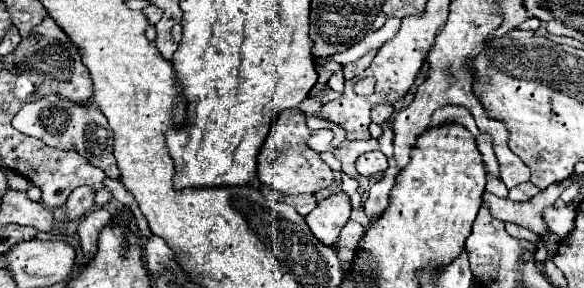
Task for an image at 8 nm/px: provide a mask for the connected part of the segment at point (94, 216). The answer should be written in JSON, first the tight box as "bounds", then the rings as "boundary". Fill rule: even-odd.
{"bounds":[77,207,111,259],"boundary":[[[105,207],[87,213],[79,221],[77,235],[79,235],[81,249],[83,249],[83,253],[85,253],[87,259],[93,259],[95,257],[95,253],[97,253],[97,237],[101,233],[101,229],[107,227],[109,223],[111,223],[111,213]]]}

